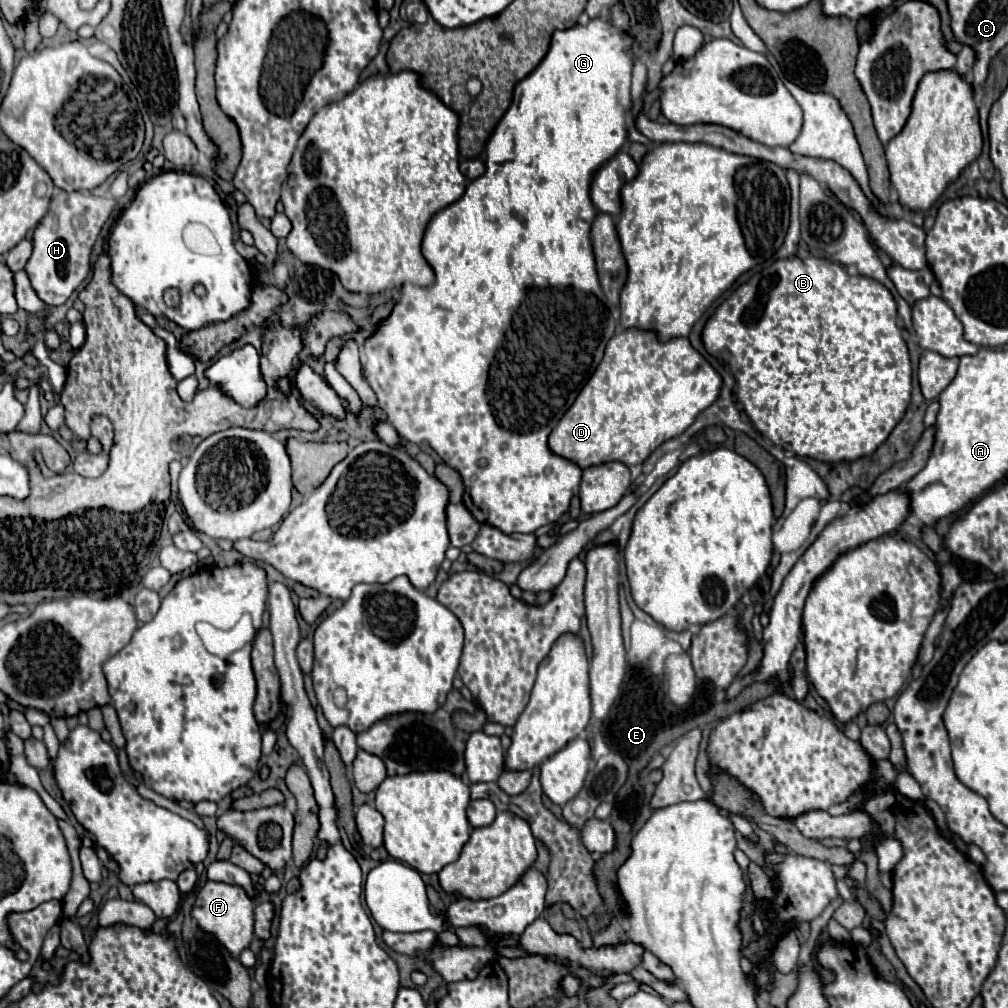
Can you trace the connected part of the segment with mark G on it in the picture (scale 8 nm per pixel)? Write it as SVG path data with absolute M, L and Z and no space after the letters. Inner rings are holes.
M617 2L611 8L609 18L593 18L587 22L587 26L575 24L573 28L553 32L547 54L529 76L525 76L523 80L515 84L511 106L507 108L507 112L495 126L491 138L487 140L485 174L471 180L465 194L457 202L439 210L427 226L427 232L423 238L423 256L435 270L435 276L437 276L435 284L415 294L413 292L409 294L405 288L391 316L379 326L377 334L369 338L363 346L365 378L369 386L373 388L379 400L379 406L385 410L393 428L413 444L427 442L443 458L445 464L455 468L463 476L463 484L465 484L463 504L467 506L467 510L481 524L489 524L505 534L535 532L537 528L545 524L557 522L569 510L571 498L579 492L579 484L581 484L583 470L567 458L557 458L549 450L547 438L551 430L557 426L557 422L561 420L561 416L567 412L567 408L571 408L577 394L587 384L589 376L599 366L603 358L603 350L617 328L617 322L609 314L609 308L605 304L605 294L601 292L601 284L597 280L591 236L589 236L597 210L591 202L589 188L591 188L593 174L601 168L601 164L613 158L627 140L625 112L631 108L631 72L633 72L633 52L631 52L633 36L629 34L629 30L631 30L629 14L625 12L625 6ZM515 212L529 212L529 222L517 216ZM481 458L487 460L485 468L477 466Z

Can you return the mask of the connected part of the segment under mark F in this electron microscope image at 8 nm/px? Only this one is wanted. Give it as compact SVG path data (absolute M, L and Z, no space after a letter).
M207 880L207 884L197 894L197 900L195 900L195 906L193 906L193 918L197 920L197 924L205 932L213 932L217 936L217 940L235 958L239 958L239 954L249 946L249 942L253 938L253 922L255 922L253 910L255 910L255 906L241 886Z

